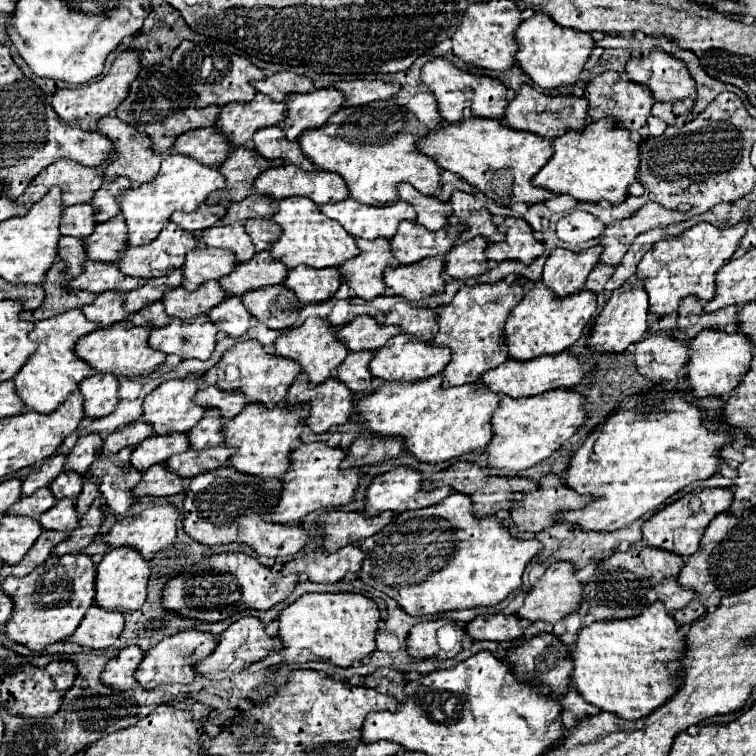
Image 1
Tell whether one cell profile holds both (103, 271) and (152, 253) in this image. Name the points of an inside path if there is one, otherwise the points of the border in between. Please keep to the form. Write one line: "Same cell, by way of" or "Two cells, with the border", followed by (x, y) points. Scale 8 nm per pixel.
Two cells, with the border (115, 263), (119, 267), (119, 270), (123, 274), (125, 274), (125, 276), (144, 279)

